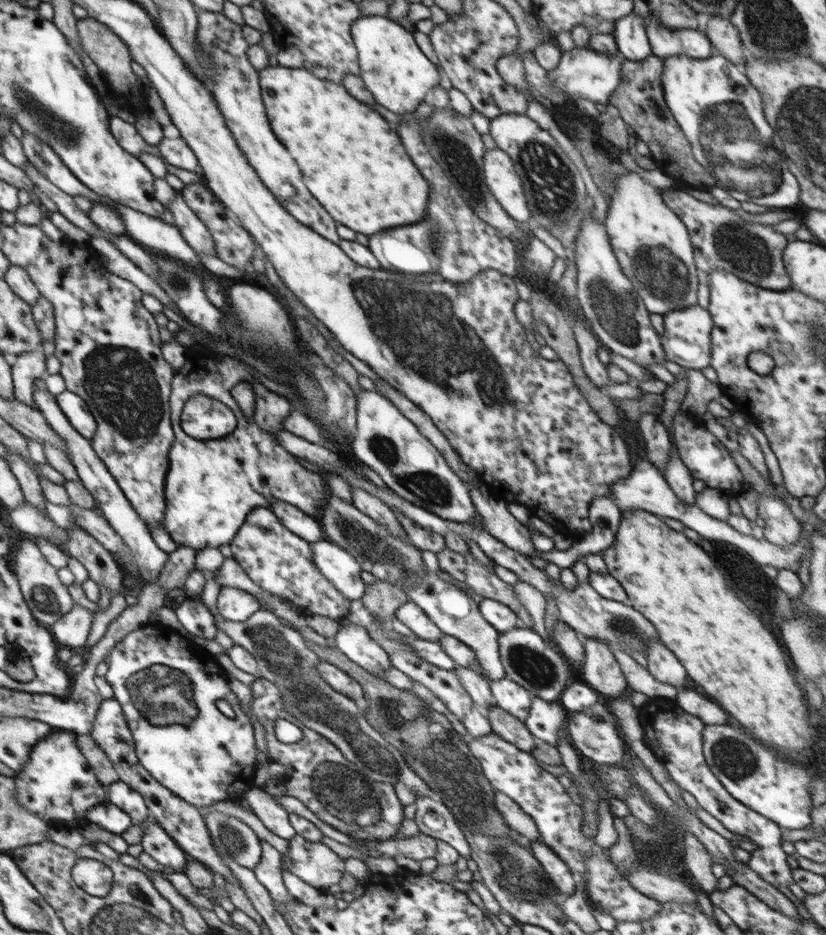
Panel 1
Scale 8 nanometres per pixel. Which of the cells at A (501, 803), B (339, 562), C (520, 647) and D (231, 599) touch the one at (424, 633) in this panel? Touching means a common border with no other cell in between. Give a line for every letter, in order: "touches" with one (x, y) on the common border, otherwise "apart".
A: apart
B: apart
C: apart
D: apart

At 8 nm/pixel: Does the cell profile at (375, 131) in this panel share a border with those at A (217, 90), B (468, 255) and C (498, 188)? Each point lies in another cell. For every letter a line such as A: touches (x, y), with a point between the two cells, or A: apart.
A: touches (290, 153)
B: touches (422, 176)
C: apart

